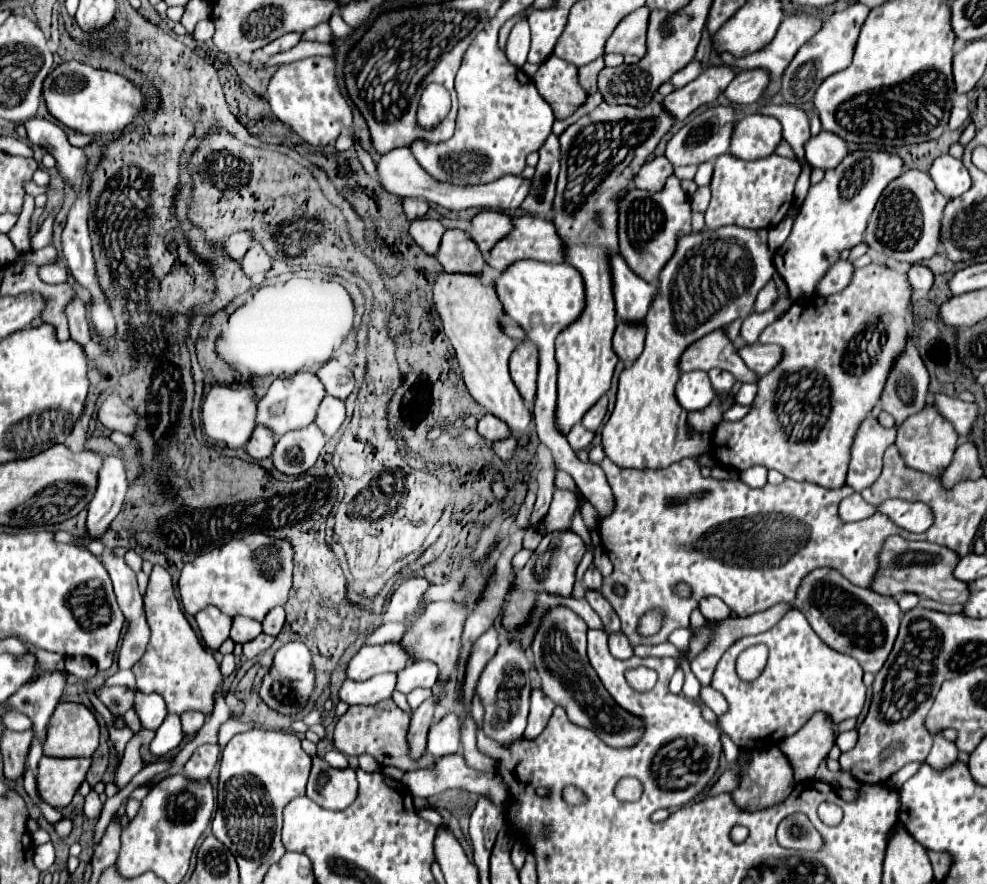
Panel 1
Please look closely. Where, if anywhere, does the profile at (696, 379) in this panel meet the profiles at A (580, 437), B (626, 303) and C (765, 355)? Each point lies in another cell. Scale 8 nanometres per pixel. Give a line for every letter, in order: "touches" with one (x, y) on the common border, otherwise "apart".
A: apart
B: apart
C: apart

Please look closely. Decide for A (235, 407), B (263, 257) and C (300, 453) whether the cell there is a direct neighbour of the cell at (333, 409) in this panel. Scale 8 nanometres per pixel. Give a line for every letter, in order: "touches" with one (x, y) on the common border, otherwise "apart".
A: apart
B: apart
C: touches (321, 431)

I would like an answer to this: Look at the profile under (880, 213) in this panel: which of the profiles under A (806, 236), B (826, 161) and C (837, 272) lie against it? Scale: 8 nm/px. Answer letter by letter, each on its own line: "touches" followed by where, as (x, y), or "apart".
A: touches (877, 202)
B: apart
C: apart

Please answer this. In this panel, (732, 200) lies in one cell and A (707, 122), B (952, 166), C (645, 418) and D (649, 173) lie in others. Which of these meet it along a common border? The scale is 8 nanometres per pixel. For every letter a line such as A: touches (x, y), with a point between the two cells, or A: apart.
A: touches (720, 155)
B: apart
C: touches (736, 224)
D: apart

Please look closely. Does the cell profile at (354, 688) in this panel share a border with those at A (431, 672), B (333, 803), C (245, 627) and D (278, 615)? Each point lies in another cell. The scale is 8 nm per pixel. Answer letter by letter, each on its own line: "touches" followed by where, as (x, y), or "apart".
A: touches (396, 680)
B: apart
C: apart
D: apart

